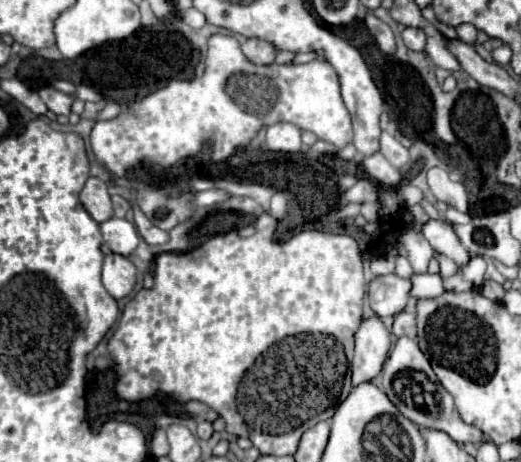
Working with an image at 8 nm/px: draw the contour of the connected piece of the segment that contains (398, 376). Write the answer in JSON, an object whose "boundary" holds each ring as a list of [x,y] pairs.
{"boundary":[[[399,337],[387,361],[383,363],[381,375],[383,375],[383,391],[387,393],[391,403],[397,405],[397,409],[407,419],[411,419],[417,427],[433,427],[433,429],[445,431],[457,443],[479,445],[485,439],[485,435],[477,427],[463,423],[463,419],[457,415],[453,397],[445,391],[445,387],[441,387],[437,375],[431,369],[431,363],[425,359],[421,349],[417,347],[417,341],[409,337]]]}

